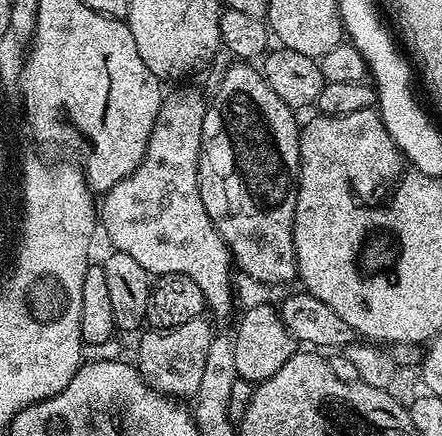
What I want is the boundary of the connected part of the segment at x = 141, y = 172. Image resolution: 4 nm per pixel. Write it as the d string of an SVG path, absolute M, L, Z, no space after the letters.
M174 90L165 95L156 116L156 124L150 133L142 162L124 180L105 191L100 202L100 226L106 229L106 238L114 250L133 256L152 276L183 274L188 276L204 292L206 310L218 318L226 318L234 306L234 274L236 267L230 249L220 232L212 224L208 212L204 212L204 200L200 200L198 187L198 157L202 147L202 129L206 115L207 99L198 90Z

